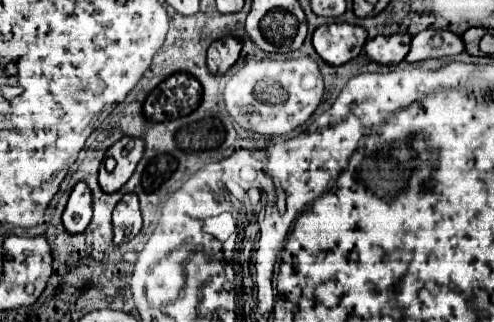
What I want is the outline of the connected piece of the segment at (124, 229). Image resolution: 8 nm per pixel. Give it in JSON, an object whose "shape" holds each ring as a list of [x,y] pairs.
{"shape":[[[125,194],[121,202],[113,210],[113,232],[115,244],[123,244],[133,240],[143,226],[143,218],[139,212],[139,200],[135,194]]]}

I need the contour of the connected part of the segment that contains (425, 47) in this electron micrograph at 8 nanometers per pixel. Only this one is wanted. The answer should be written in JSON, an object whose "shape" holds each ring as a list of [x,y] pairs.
{"shape":[[[423,30],[417,36],[413,36],[411,50],[405,56],[405,62],[453,56],[463,50],[465,50],[465,46],[463,46],[461,38],[449,30]]]}

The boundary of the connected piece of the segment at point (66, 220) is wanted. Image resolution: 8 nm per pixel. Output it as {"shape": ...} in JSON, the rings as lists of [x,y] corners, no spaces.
{"shape":[[[79,182],[71,196],[69,202],[63,210],[63,226],[69,234],[79,234],[87,228],[91,222],[91,190],[83,182]]]}

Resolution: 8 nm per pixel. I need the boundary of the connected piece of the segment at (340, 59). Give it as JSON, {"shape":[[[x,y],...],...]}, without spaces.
{"shape":[[[325,24],[313,34],[313,46],[317,54],[331,66],[341,66],[361,54],[367,40],[367,32],[361,26],[351,24]]]}

